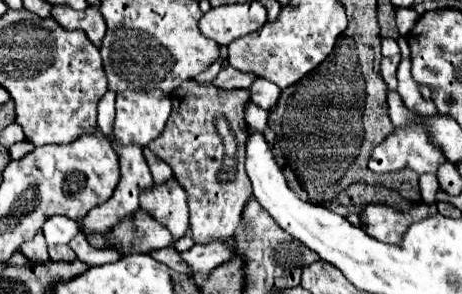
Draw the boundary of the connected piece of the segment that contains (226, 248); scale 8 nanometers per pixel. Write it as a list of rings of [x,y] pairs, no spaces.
[[[209,242],[195,244],[191,250],[181,252],[183,262],[191,268],[193,278],[207,276],[215,266],[233,258],[233,242]]]

